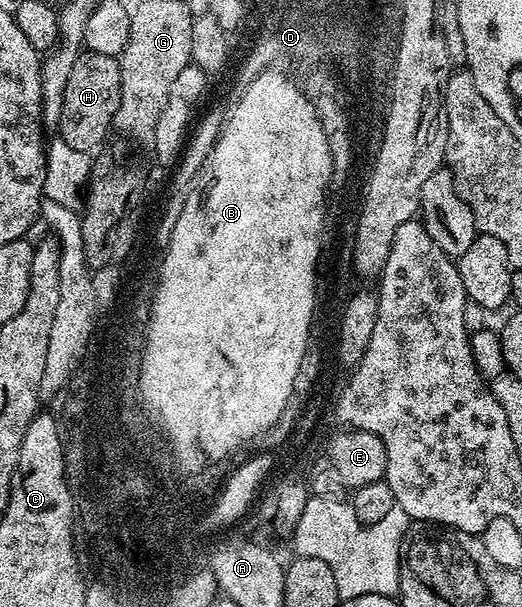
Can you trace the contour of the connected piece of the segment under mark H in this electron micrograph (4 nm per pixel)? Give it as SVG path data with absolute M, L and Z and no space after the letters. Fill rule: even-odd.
M81 51L66 81L66 98L62 102L58 136L76 152L87 154L94 151L107 138L108 131L113 131L121 94L122 70L119 59L110 54Z

